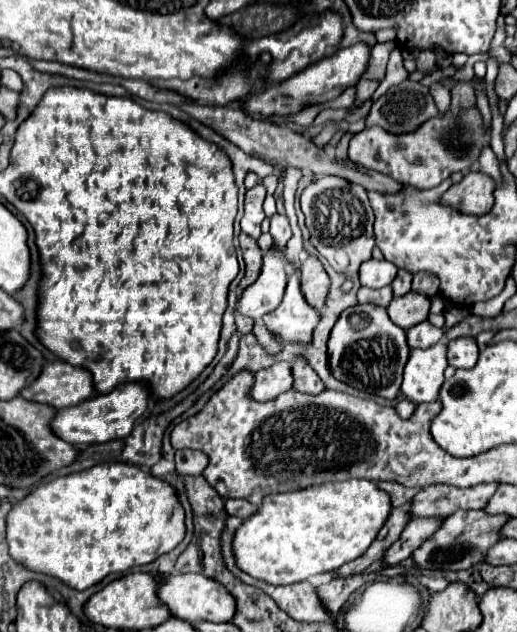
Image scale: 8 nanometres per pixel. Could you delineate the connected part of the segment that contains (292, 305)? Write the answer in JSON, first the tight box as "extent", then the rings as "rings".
{"extent":[264,269,320,347],"rings":[[[294,269],[288,285],[286,285],[286,295],[278,309],[268,313],[264,317],[266,327],[276,333],[282,341],[308,347],[312,341],[312,331],[320,321],[320,313],[314,311],[312,305],[302,297],[300,289],[300,275]]]}

